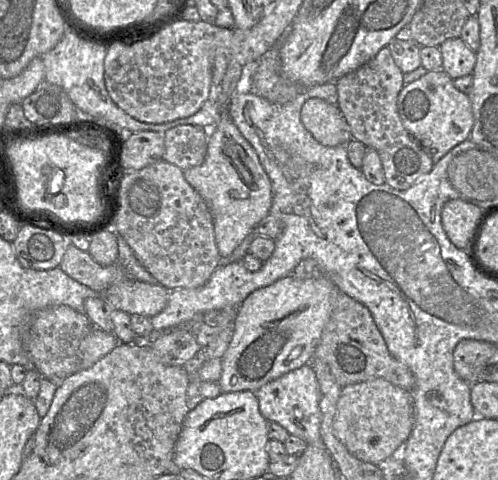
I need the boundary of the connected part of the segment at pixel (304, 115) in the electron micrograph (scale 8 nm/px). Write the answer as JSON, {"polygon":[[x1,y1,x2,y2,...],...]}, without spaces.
{"polygon":[[309,98,302,105,300,119,306,130,324,146,346,145,352,139,350,128,337,104]]}

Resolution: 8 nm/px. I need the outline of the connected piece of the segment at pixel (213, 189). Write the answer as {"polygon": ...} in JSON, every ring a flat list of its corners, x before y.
{"polygon":[[229,60,222,82,211,84,208,100,215,100,220,111,219,120,209,128,207,154,204,162,183,170,186,181,206,203,214,227,216,246,221,258,228,257,247,234,270,213,271,182,258,156,242,136,227,113,229,101,243,73,243,66]]}

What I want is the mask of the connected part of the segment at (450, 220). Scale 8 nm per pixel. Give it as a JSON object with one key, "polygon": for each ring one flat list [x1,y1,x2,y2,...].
{"polygon":[[452,199,447,201,441,213,442,227,451,241,458,249,466,246,480,215,481,208,475,204]]}

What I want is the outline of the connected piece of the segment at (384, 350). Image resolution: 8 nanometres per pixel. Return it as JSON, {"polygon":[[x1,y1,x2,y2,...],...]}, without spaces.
{"polygon":[[338,290,334,307,314,350,314,357,328,364,341,387,373,378,384,378,411,391,416,383,411,370,389,351,369,309,341,290]]}

